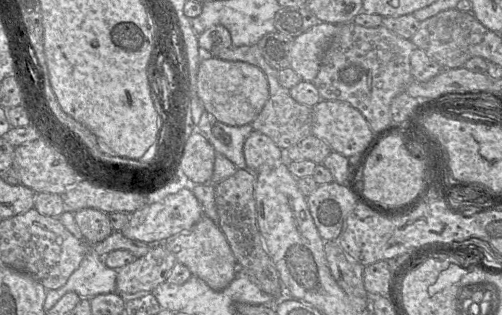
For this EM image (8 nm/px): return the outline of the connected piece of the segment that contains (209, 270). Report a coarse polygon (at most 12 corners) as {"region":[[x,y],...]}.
{"region":[[203,215],[164,247],[215,291],[238,266],[218,224]]}

